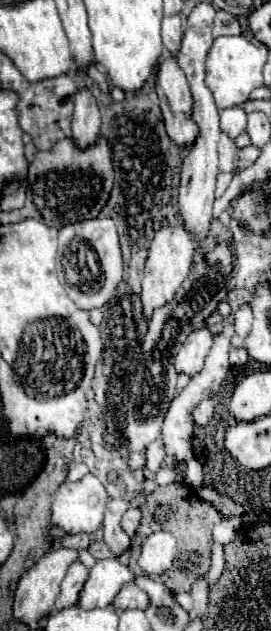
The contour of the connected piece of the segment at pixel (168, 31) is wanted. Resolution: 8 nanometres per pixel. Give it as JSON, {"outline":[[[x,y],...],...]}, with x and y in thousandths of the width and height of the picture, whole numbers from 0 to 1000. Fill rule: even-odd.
{"outline":[[[620,25],[598,32],[598,67],[605,73],[649,86],[672,67],[672,29],[664,25]]]}

